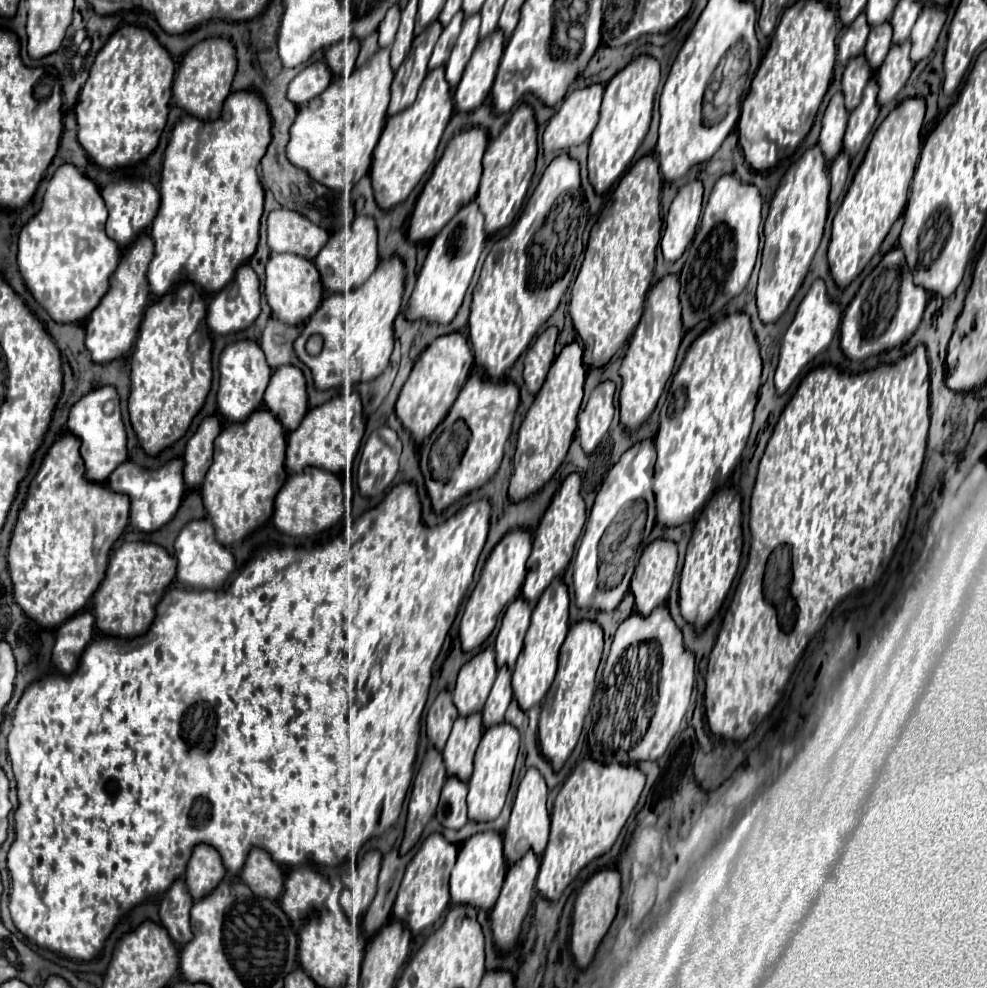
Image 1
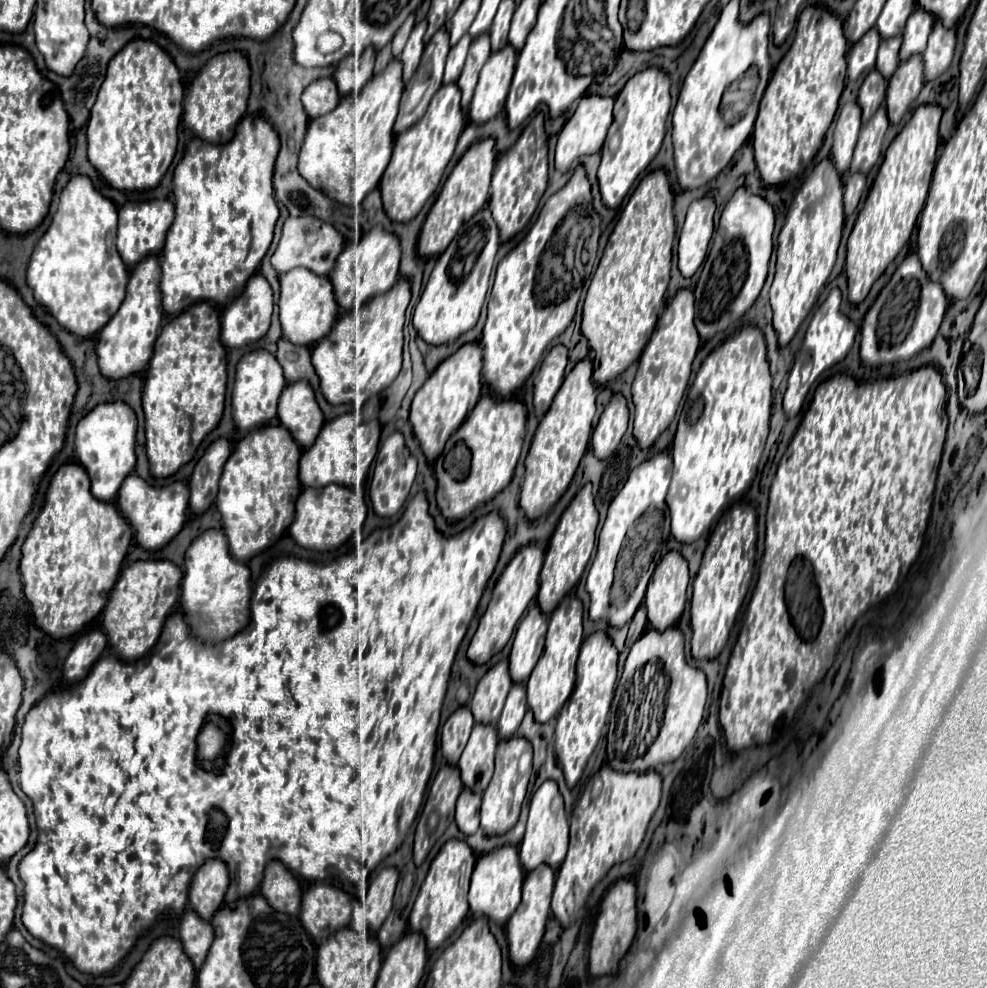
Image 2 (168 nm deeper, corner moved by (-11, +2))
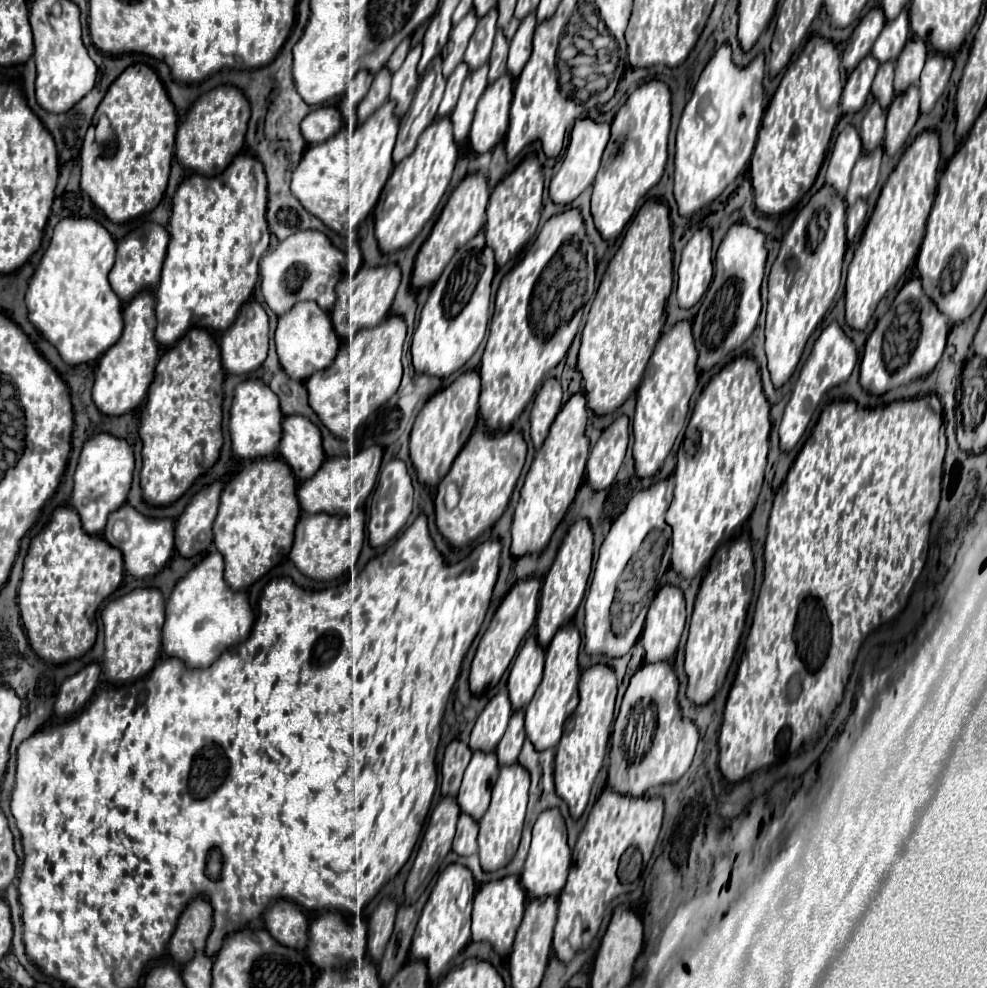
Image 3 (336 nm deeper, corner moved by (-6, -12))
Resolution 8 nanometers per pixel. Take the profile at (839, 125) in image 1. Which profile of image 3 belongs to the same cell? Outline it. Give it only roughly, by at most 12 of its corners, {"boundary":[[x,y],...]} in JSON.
{"boundary":[[854,126],[836,138],[826,182],[846,194],[862,154]]}

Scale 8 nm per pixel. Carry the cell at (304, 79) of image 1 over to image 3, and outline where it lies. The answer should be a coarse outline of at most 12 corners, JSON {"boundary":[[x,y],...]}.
{"boundary":[[320,108],[302,120],[308,144],[332,138],[342,126],[336,108]]}

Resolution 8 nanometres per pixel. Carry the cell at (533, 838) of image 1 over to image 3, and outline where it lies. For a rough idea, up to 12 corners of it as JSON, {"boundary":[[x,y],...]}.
{"boundary":[[558,808],[542,812],[520,882],[528,896],[558,896],[572,852]]}

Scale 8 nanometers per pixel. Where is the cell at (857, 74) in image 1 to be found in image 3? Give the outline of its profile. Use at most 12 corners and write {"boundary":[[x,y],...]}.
{"boundary":[[874,102],[860,138],[866,152],[882,146],[886,112]]}

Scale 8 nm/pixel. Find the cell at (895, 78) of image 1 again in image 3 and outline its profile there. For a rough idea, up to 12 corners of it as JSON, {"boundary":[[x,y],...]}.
{"boundary":[[916,86],[890,104],[884,152],[890,158],[906,144],[920,116]]}

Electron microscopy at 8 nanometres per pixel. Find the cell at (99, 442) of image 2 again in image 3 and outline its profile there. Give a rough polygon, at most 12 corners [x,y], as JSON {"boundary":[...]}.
{"boundary":[[110,434],[86,440],[72,508],[88,534],[126,502],[134,454]]}

